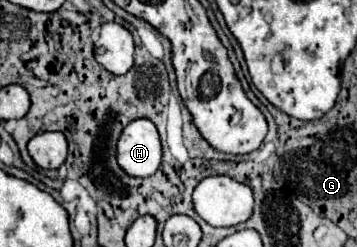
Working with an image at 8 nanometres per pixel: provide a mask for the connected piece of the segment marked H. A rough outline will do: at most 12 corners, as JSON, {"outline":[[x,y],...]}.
{"outline":[[150,119],[130,121],[116,161],[130,177],[150,177],[162,159]]}

